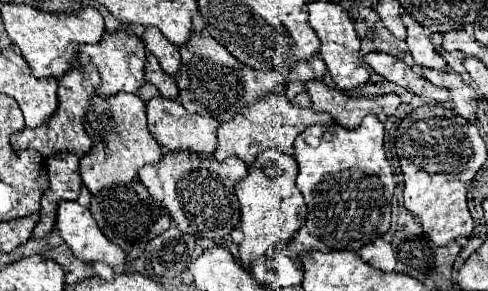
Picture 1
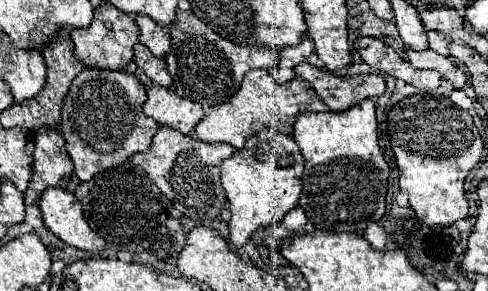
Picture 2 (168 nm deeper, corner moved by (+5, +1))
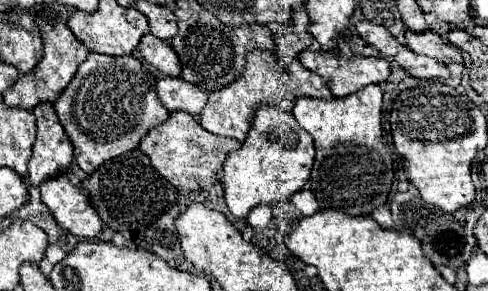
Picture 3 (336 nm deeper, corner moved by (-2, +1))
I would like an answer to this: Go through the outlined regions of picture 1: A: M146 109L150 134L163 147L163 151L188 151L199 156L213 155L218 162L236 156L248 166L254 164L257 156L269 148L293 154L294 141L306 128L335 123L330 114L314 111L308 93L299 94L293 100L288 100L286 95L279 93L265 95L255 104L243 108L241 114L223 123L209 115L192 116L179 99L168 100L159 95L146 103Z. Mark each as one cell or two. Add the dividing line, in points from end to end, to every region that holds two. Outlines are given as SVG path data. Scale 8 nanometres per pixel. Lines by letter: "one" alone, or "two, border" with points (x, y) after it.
A: two, border (219, 123), (216, 131), (217, 146), (213, 151), (213, 155)

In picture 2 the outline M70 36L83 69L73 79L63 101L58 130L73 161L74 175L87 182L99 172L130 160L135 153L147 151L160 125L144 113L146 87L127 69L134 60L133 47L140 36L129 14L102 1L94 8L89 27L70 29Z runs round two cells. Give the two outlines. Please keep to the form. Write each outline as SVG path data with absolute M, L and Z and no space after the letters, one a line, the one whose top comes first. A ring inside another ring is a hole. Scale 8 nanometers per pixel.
M101 2L94 8L94 16L89 27L70 29L75 57L83 66L101 67L114 70L128 70L134 60L133 47L139 42L140 31L136 21L109 2Z
M83 66L63 101L58 125L73 161L74 175L81 182L150 148L160 125L143 111L147 98L146 87L130 70Z

